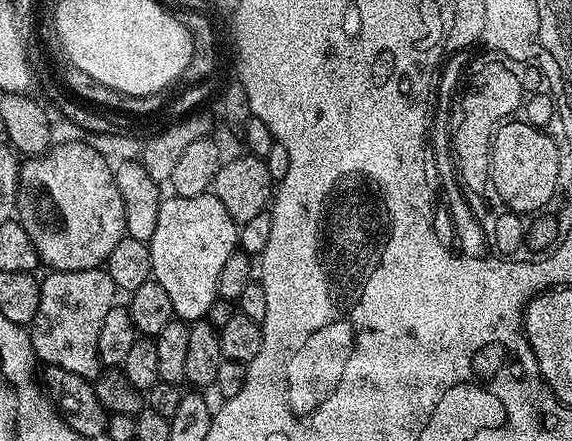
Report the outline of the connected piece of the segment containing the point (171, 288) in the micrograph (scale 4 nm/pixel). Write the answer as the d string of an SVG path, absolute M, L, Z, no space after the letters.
M213 193L197 195L196 197L163 198L160 205L160 217L156 217L156 233L150 238L150 252L152 253L152 278L168 293L172 301L172 309L179 320L193 321L205 319L214 302L219 299L218 282L220 281L220 269L224 269L224 261L238 247L239 224L228 217L228 209L220 205L220 201Z

